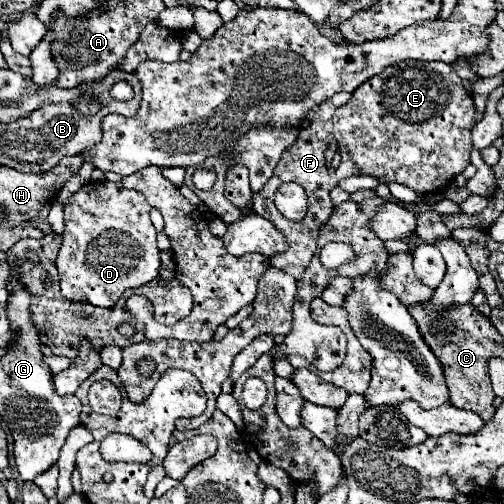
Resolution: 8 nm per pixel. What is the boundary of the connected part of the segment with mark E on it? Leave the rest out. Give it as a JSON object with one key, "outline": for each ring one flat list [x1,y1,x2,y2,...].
{"outline":[[406,60,404,64,392,64,380,74,366,80,348,104,336,108,334,112,334,138,338,148,348,150,360,174,388,178,388,182,398,182,408,186,420,196,444,190,456,174,460,174,470,164,470,130,476,124,476,106,472,96,460,88,456,72,444,62,420,62]]}

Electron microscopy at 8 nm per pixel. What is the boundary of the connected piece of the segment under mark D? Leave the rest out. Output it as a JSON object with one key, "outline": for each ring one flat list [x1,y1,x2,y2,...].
{"outline":[[88,182,64,204,64,232,62,246,56,258,56,268,60,272,62,296,68,300,82,300,94,306,114,306,118,298,128,288,138,288,158,276,160,270,160,250,156,246,156,230,150,220,152,206,148,200,136,192,126,190,120,182]]}

